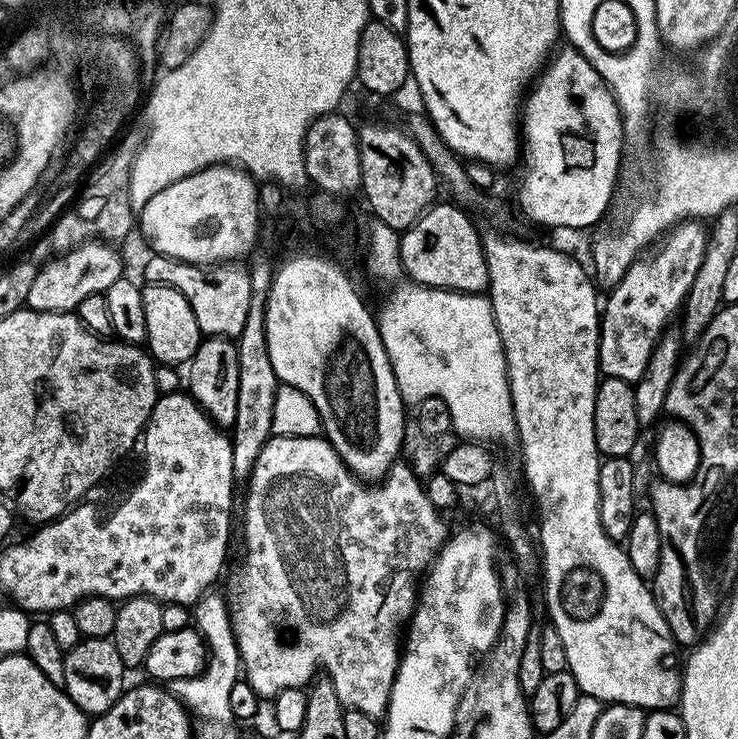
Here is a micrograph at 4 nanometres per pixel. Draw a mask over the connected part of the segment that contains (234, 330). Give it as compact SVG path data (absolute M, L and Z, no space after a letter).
M159 254L149 255L144 264L144 280L150 284L165 284L174 286L190 302L194 310L194 318L198 318L198 326L205 337L222 336L225 338L239 338L242 326L246 326L246 314L250 314L250 274L247 267L240 262L221 262L219 264L191 264L185 260L175 260L169 256Z

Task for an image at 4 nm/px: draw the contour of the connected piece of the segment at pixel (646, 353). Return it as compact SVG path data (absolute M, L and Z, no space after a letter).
M681 222L659 241L653 256L644 254L636 259L630 270L622 274L622 282L618 282L618 286L607 293L608 301L603 301L600 318L600 370L604 376L629 382L642 378L656 343L671 325L668 323L681 315L684 299L690 294L690 286L694 286L694 278L698 275L698 266L702 266L707 245L708 228L703 223Z

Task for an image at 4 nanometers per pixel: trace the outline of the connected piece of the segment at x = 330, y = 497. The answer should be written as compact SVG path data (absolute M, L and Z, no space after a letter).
M316 434L272 435L262 448L262 454L258 454L258 462L254 462L254 470L248 475L246 487L248 493L244 496L244 561L241 562L240 573L236 576L236 589L230 595L232 633L236 636L236 645L240 651L243 679L247 680L257 696L275 698L282 690L311 685L317 679L316 671L325 668L328 671L325 672L327 679L331 680L334 690L338 690L338 698L344 703L345 709L357 708L362 710L362 714L383 717L388 710L394 678L400 665L402 633L416 610L422 577L450 535L450 528L444 525L444 520L440 517L443 516L441 509L432 505L427 487L422 483L421 477L416 476L414 470L410 470L408 464L397 462L379 482L365 482L344 465L342 458L327 439Z

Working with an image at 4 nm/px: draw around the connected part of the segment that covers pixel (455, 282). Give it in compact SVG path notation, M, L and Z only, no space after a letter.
M433 203L400 238L400 265L409 281L425 288L447 288L450 292L480 294L488 286L488 260L484 257L484 241L476 233L472 220L463 207L455 203Z

